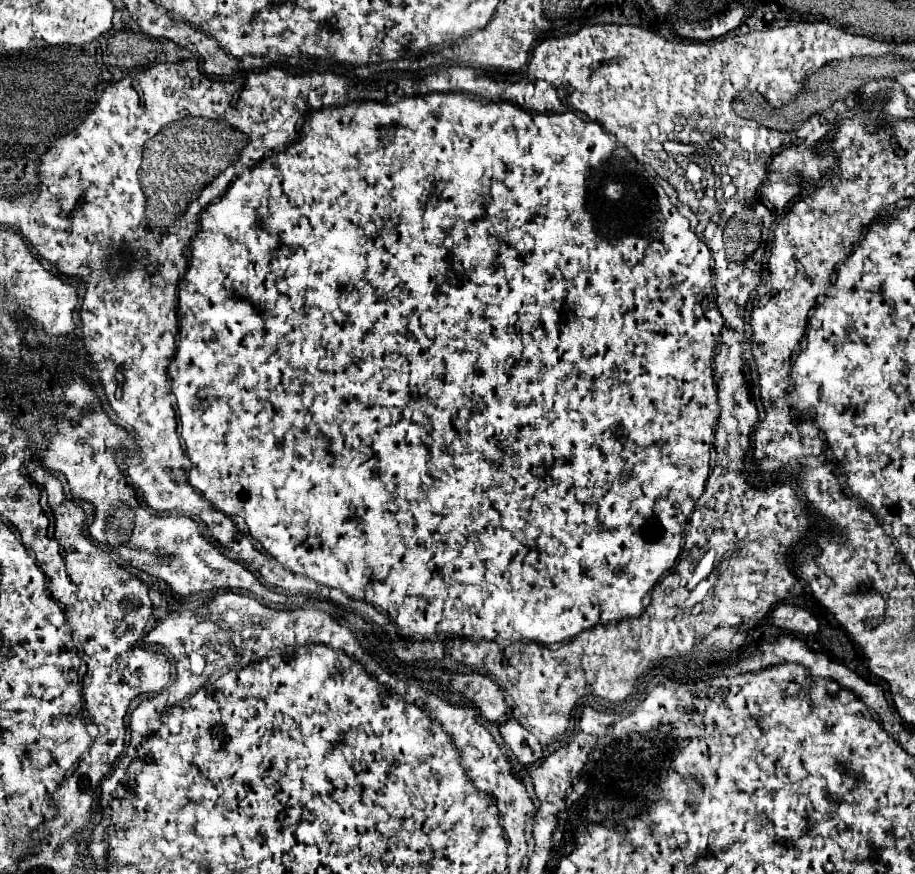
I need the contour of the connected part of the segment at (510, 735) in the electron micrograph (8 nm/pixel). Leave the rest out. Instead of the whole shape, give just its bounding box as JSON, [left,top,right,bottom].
[500,718,542,764]

